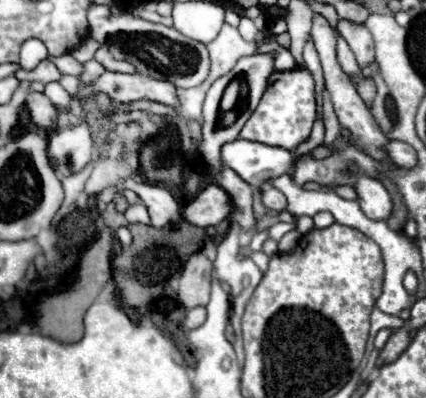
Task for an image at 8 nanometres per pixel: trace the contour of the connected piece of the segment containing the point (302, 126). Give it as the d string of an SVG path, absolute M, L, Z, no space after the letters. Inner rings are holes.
M295 67L291 71L275 71L269 79L269 87L263 93L263 99L255 113L241 129L241 139L265 143L271 147L295 149L299 143L309 139L311 127L315 123L315 89L313 77L307 69Z

